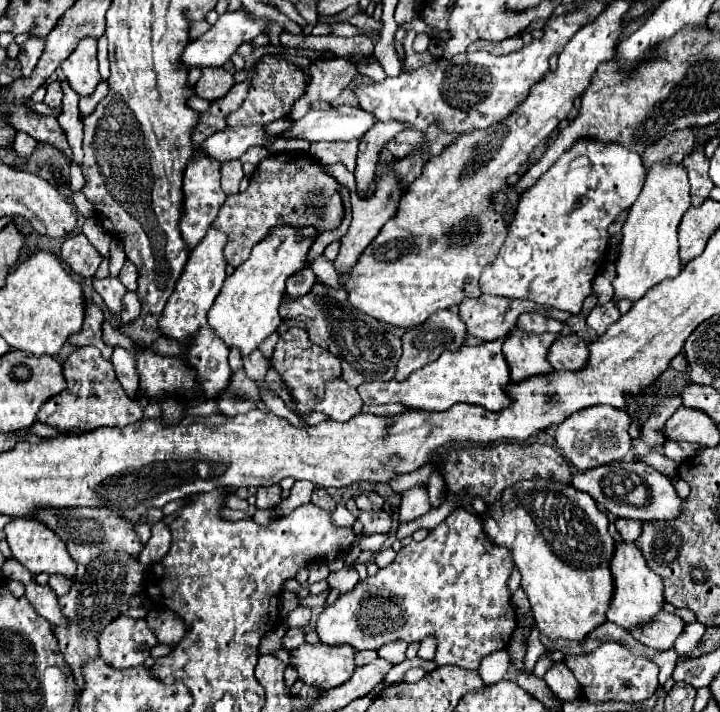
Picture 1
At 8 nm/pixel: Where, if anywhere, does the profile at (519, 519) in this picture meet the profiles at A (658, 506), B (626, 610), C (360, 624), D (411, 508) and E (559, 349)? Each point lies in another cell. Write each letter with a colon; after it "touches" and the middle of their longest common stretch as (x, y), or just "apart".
A: touches (591, 497)
B: touches (613, 581)
C: touches (498, 543)
D: apart
E: apart

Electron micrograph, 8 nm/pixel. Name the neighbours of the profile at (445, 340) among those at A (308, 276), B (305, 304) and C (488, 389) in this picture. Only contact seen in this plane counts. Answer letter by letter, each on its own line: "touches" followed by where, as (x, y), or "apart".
A: apart
B: touches (398, 359)
C: touches (427, 364)

